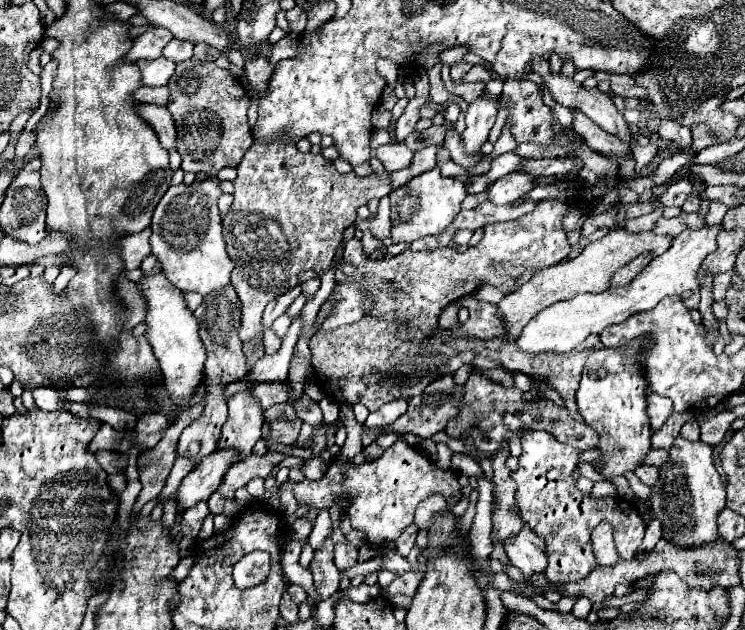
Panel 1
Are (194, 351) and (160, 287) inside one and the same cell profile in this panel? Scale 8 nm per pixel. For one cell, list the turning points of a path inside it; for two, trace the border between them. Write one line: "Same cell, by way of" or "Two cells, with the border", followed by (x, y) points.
Same cell, by way of (176, 319)

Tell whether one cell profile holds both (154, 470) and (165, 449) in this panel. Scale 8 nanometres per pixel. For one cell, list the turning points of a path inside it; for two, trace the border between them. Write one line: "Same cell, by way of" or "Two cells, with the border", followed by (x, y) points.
Same cell, by way of (155, 456)

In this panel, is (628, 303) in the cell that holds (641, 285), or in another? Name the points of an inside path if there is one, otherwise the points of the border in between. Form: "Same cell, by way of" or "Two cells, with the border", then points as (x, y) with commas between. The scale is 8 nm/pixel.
Same cell, by way of (635, 292)

